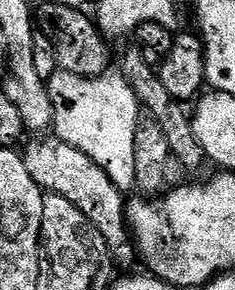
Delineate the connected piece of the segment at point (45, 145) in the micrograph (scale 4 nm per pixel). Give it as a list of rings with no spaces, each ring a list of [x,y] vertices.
[[[35,137],[22,152],[25,169],[29,169],[29,177],[37,181],[44,192],[65,197],[65,201],[73,201],[77,209],[89,217],[89,221],[101,233],[106,250],[119,263],[136,262],[137,248],[131,237],[131,229],[127,221],[128,200],[125,193],[110,179],[105,168],[91,160],[74,148],[73,145],[56,137]]]

